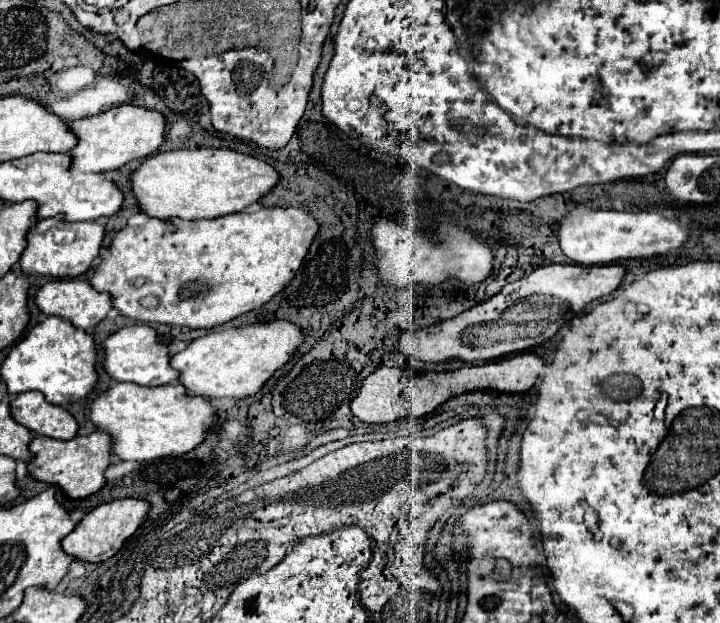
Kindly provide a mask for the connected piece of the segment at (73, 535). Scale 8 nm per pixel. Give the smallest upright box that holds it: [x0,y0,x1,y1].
[60,498,148,562]

